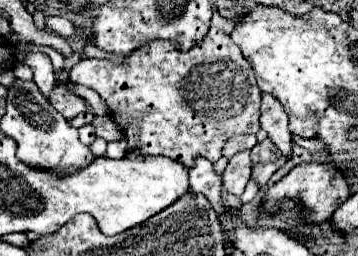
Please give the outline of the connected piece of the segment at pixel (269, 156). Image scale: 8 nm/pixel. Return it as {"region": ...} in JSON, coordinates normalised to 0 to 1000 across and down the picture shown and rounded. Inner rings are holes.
{"region":[[[737,547],[737,555],[721,555],[709,578],[704,578],[704,625],[709,641],[737,641],[737,680],[704,680],[704,695],[726,719],[726,734],[737,742],[743,711],[754,703],[754,688],[804,633],[804,609],[793,609],[760,547]]]}

